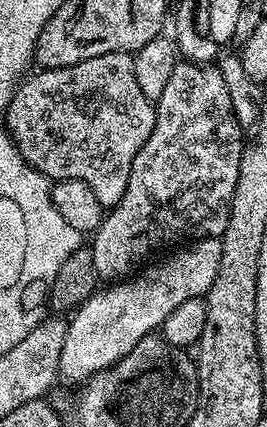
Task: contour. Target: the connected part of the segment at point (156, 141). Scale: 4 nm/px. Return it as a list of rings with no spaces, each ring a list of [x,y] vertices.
[[[194,61],[176,62],[164,92],[155,103],[153,133],[149,133],[149,141],[145,141],[137,157],[133,157],[125,197],[121,197],[119,204],[104,214],[103,222],[93,232],[92,239],[95,240],[90,240],[96,276],[100,280],[107,279],[103,281],[122,281],[134,276],[148,262],[146,259],[150,255],[158,256],[176,245],[190,245],[199,239],[223,236],[229,221],[233,189],[237,189],[237,173],[244,146],[245,131],[234,115],[229,91],[218,66]]]

